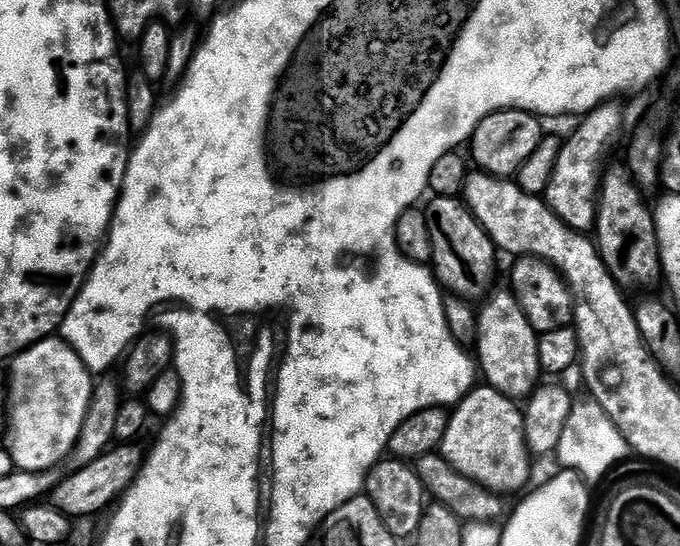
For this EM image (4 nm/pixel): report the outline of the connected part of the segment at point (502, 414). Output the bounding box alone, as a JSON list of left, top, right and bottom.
[438,386,533,494]

